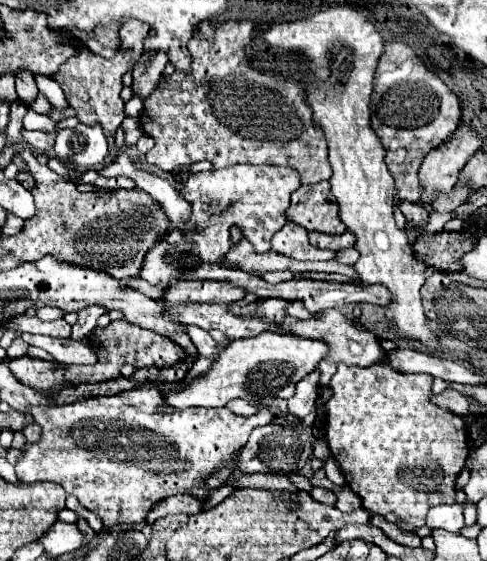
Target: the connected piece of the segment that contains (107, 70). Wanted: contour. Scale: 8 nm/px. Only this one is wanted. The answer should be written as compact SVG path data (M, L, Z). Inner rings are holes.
M125 19L123 27L121 27L121 39L123 39L123 47L121 51L111 59L103 59L95 53L91 53L87 47L81 49L81 53L77 57L71 57L65 65L61 65L61 69L53 75L53 79L63 87L65 97L69 101L69 105L77 111L77 117L81 119L81 123L85 125L101 125L105 137L113 137L121 125L121 121L125 119L123 115L123 101L119 97L123 83L121 77L123 73L127 73L131 69L131 61L137 61L143 49L143 39L145 39L147 31L143 29L143 23L135 21L135 19Z

